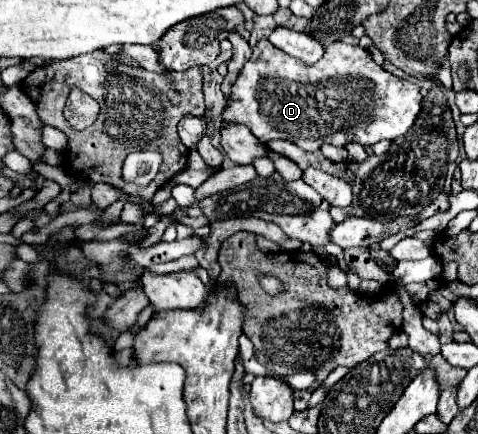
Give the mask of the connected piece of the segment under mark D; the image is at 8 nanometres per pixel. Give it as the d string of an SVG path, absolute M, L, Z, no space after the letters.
M260 40L232 88L230 104L224 108L222 118L248 126L262 144L282 138L292 140L306 152L314 152L322 144L346 146L348 142L358 142L372 146L380 140L396 140L416 120L420 100L422 94L414 82L392 76L360 46L330 44L318 64L308 68L280 52L270 40Z

